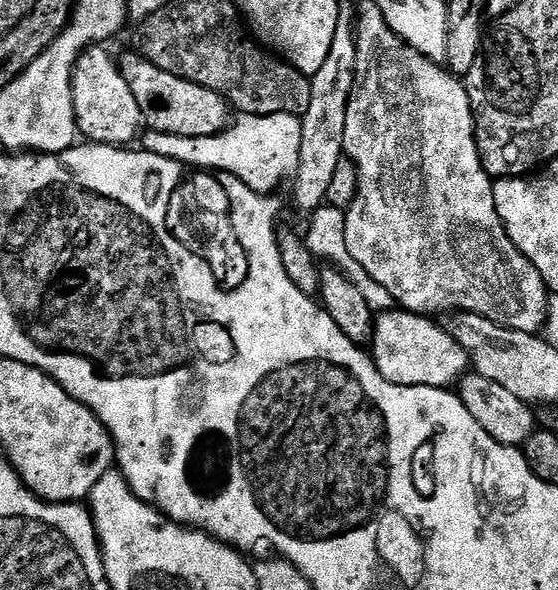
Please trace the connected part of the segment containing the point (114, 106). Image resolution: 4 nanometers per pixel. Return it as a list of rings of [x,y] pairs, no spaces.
[[[92,46],[81,53],[75,63],[71,89],[77,126],[92,144],[131,146],[144,131],[143,111],[137,98],[133,98],[133,90],[129,90],[129,82],[125,82],[116,57],[111,57],[107,50],[103,46]]]

